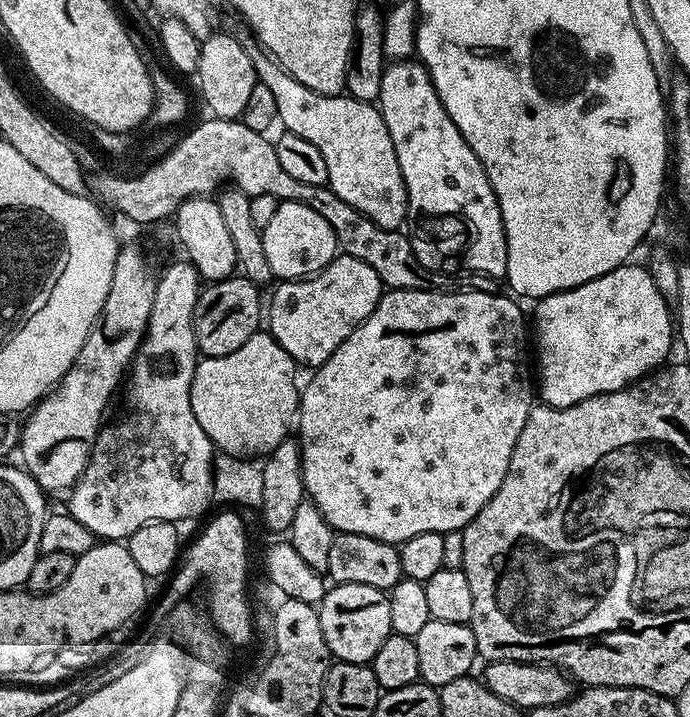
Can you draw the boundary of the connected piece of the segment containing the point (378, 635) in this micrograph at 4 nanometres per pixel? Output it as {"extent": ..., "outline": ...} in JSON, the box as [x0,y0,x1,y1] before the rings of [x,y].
{"extent":[318,584,393,664],"outline":[[[332,584],[325,591],[318,611],[322,622],[322,638],[326,638],[329,653],[342,662],[371,664],[374,654],[378,654],[382,647],[382,642],[386,642],[386,638],[393,635],[388,592],[383,588]]]}

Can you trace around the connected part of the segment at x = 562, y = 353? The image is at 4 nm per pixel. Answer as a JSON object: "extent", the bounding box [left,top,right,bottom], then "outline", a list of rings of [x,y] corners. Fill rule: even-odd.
{"extent":[534,262,674,408],"outline":[[[629,262],[622,265],[621,268],[610,270],[606,274],[602,274],[598,278],[594,278],[590,282],[586,282],[577,288],[568,288],[564,292],[555,292],[549,296],[541,296],[535,301],[536,308],[536,328],[534,324],[534,356],[540,359],[540,376],[538,372],[538,384],[544,387],[543,403],[549,404],[551,408],[565,408],[566,406],[574,406],[578,402],[582,402],[591,396],[597,396],[603,392],[616,392],[619,388],[627,388],[629,384],[637,381],[642,376],[648,375],[649,372],[659,369],[665,363],[664,360],[671,350],[672,344],[674,348],[674,312],[670,307],[669,301],[658,290],[658,286],[654,286],[654,278],[651,271],[647,267],[639,268],[635,262]]]}

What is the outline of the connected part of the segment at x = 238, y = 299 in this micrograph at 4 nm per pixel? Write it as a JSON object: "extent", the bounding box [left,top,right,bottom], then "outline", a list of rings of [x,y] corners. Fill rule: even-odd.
{"extent":[194,274,261,357],"outline":[[[233,274],[227,280],[218,280],[201,287],[200,297],[194,310],[194,334],[196,347],[205,357],[234,354],[243,346],[250,334],[261,331],[261,289],[242,274]]]}

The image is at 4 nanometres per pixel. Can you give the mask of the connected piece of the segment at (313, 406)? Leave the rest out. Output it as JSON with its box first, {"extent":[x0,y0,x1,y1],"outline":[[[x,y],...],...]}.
{"extent":[298,288,534,545],"outline":[[[394,288],[385,291],[380,297],[378,306],[370,314],[370,318],[366,318],[364,324],[359,324],[350,334],[350,338],[346,338],[346,342],[342,342],[342,346],[338,346],[338,350],[334,350],[334,354],[330,354],[330,358],[319,368],[311,373],[312,381],[308,385],[303,385],[300,392],[300,402],[298,405],[298,439],[300,441],[300,469],[302,470],[302,478],[304,479],[304,491],[307,499],[311,503],[318,506],[318,510],[322,514],[322,518],[326,518],[328,525],[336,532],[349,532],[350,534],[366,534],[366,538],[378,538],[387,544],[401,545],[405,540],[414,538],[414,534],[430,534],[431,532],[458,532],[465,528],[472,521],[474,514],[478,514],[478,510],[482,510],[482,506],[486,506],[486,502],[490,502],[490,498],[494,498],[494,494],[498,490],[498,486],[502,486],[502,478],[506,478],[506,470],[510,466],[510,454],[514,454],[514,442],[518,442],[518,434],[522,434],[522,426],[526,426],[526,418],[530,414],[530,410],[534,407],[534,399],[532,400],[532,384],[534,388],[534,376],[528,373],[528,356],[530,360],[530,328],[524,325],[524,312],[515,304],[517,301],[511,295],[500,296],[499,291],[495,292],[474,292],[471,290],[463,290],[464,292],[436,292],[437,290],[410,290],[409,288]]]}

